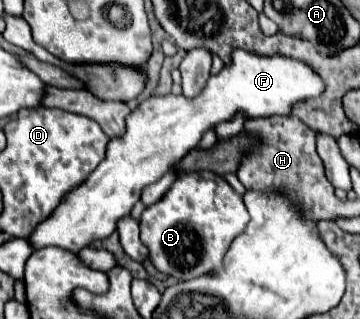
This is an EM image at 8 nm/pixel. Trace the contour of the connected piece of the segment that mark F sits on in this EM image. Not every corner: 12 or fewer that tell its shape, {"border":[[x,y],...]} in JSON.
{"border":[[234,50],[196,98],[150,96],[30,234],[78,252],[210,128],[324,92],[302,60]]}

